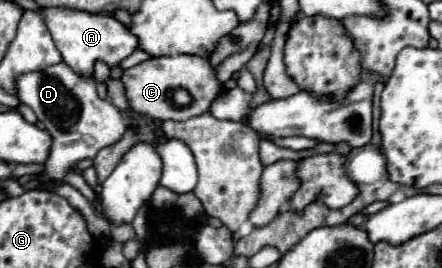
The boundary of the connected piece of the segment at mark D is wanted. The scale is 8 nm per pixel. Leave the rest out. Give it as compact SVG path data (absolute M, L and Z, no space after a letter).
M64 64L50 66L42 72L24 74L16 86L20 102L36 112L38 120L54 138L50 156L44 162L46 170L38 176L38 180L62 180L76 162L84 158L94 158L102 148L116 144L124 136L124 130L128 130L128 124L122 118L120 110L98 96L96 80L80 78L80 74L68 70L68 66Z

